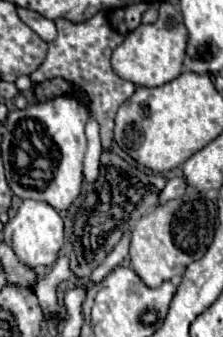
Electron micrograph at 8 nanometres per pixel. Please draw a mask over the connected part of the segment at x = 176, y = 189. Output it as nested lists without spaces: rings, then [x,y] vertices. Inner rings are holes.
[[[180,176],[180,178],[168,178],[164,190],[158,194],[158,204],[166,204],[168,200],[172,198],[178,198],[186,192],[186,180]]]

